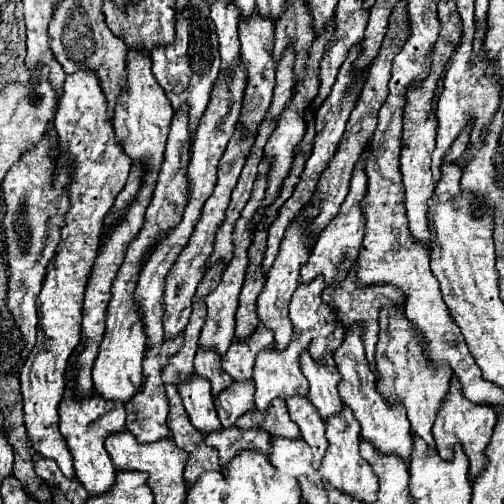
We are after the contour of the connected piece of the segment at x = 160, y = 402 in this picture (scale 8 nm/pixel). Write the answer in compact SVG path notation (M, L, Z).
M177 335L175 339L165 339L161 345L153 345L145 349L145 357L143 357L143 385L141 389L133 395L133 399L129 399L125 403L127 409L127 429L141 441L141 443L151 443L151 441L159 441L171 435L171 431L167 429L167 413L169 413L169 405L167 405L167 395L165 395L165 385L161 381L161 371L165 365L165 359L169 355L173 355L183 343L183 335Z

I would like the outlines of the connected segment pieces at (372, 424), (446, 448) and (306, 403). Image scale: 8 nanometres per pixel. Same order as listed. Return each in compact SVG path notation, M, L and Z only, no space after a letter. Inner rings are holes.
M349 327L345 331L343 343L333 351L333 359L337 363L337 369L341 373L339 381L339 395L347 407L355 413L355 419L361 423L361 435L373 443L381 453L397 453L403 461L409 461L409 451L411 451L411 427L409 419L405 419L405 407L401 403L389 403L379 391L377 391L377 377L371 371L367 359L365 359L365 349L361 341L361 327Z
M453 377L449 393L445 395L445 399L439 407L439 413L437 413L437 419L433 425L433 439L435 439L439 455L443 459L451 459L455 443L461 443L465 455L471 461L469 475L471 475L471 479L477 477L481 473L481 469L485 467L485 453L483 451L491 441L491 433L493 433L495 423L497 423L497 411L491 405L479 405L479 403L471 403L469 399L465 399L461 393L461 385L459 385L457 377Z
M291 397L287 399L287 407L293 423L297 423L297 427L301 429L301 437L313 449L313 467L319 469L321 459L327 451L325 421L321 419L321 415L307 397Z

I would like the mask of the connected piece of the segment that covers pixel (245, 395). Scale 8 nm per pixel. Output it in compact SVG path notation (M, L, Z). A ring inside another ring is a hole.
M233 381L225 391L221 391L213 401L215 401L215 409L217 409L217 417L221 421L221 425L233 427L235 421L253 409L253 393L255 393L255 383L253 381L245 381L245 383L237 383Z

